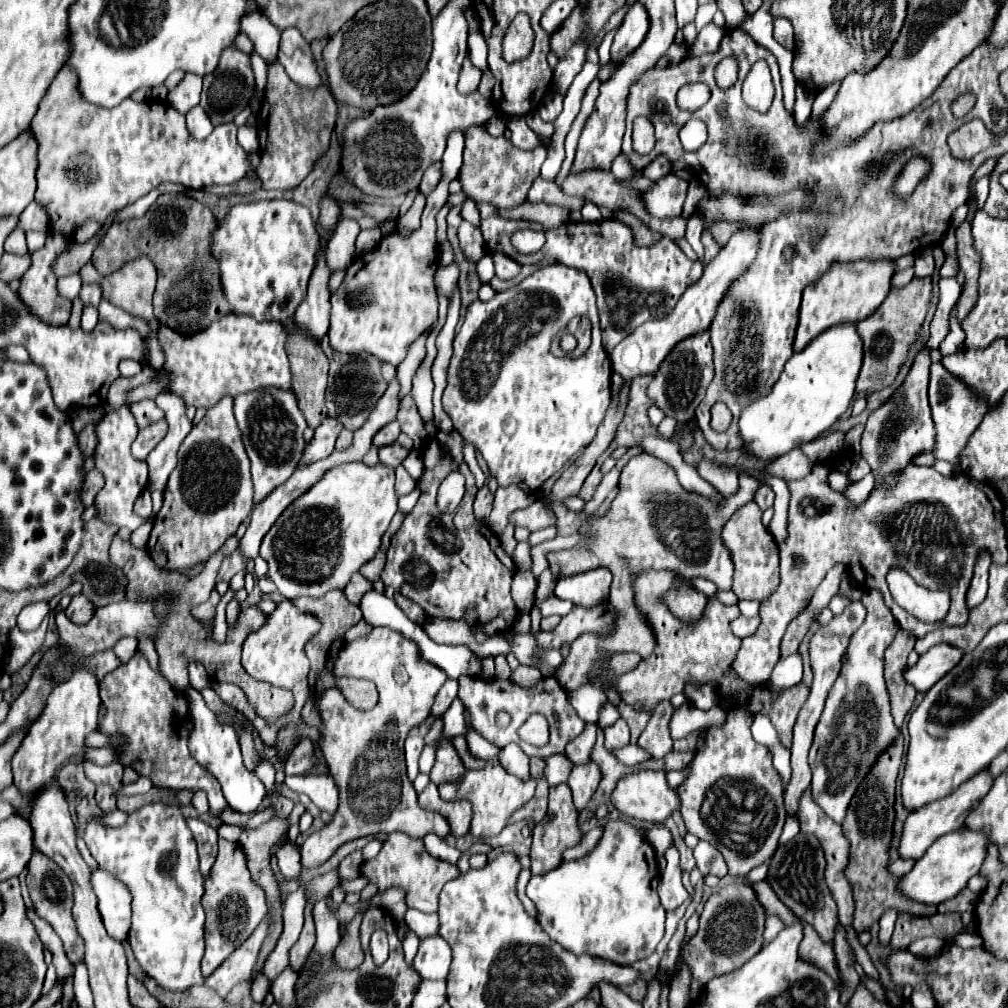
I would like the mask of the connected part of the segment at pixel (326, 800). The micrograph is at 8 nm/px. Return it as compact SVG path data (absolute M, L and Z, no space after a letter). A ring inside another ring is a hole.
M328 773L326 775L306 775L306 777L286 775L284 783L292 791L308 795L322 811L326 811L330 815L338 807L338 787Z

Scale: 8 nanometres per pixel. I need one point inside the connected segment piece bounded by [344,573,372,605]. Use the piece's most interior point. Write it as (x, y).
(358, 586)

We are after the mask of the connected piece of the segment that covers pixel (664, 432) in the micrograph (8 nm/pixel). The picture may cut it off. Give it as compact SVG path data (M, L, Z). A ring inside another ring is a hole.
M665 417L663 421L658 426L658 431L662 438L669 441L671 436L674 434L677 421L673 418Z

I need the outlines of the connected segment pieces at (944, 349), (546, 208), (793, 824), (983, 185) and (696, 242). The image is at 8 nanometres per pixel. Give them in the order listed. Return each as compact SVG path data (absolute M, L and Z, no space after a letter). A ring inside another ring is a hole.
M956 305L952 307L952 315L950 315L950 333L948 337L940 343L940 355L946 357L948 353L956 353L956 349L960 349L964 343L964 331L958 323L958 311Z
M526 201L518 207L499 209L499 213L505 219L536 221L544 229L558 227L569 221L568 209L546 203L533 204Z
M788 815L779 839L779 845L785 845L787 841L791 840L799 832L800 826L798 821L793 816Z
M982 177L982 179L976 183L974 193L976 193L976 205L978 205L978 209L982 209L984 201L986 201L986 195L988 195L988 177Z
M695 215L687 220L687 229L685 238L696 252L698 256L698 261L704 265L705 252L703 245L701 244L700 241L703 230L704 225L702 223L702 219L700 219L698 215Z

